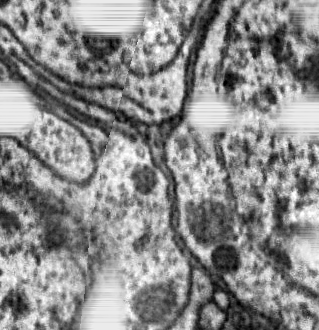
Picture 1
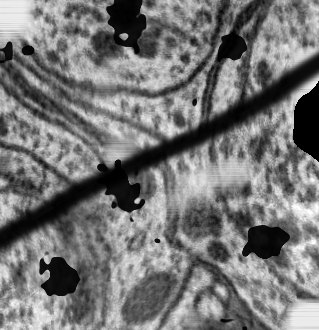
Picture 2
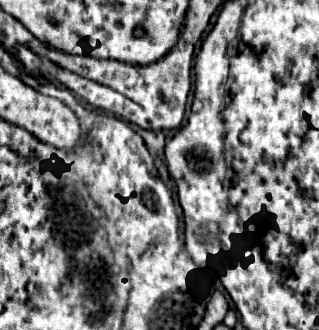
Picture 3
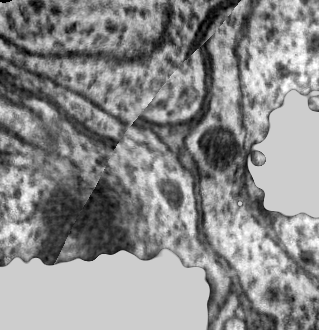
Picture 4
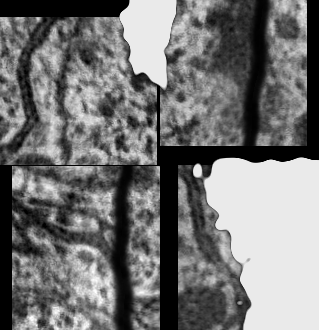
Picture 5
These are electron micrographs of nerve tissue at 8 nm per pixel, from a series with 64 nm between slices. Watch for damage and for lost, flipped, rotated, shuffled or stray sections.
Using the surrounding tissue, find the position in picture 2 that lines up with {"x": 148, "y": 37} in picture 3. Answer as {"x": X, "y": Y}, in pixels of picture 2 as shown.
{"x": 159, "y": 54}

